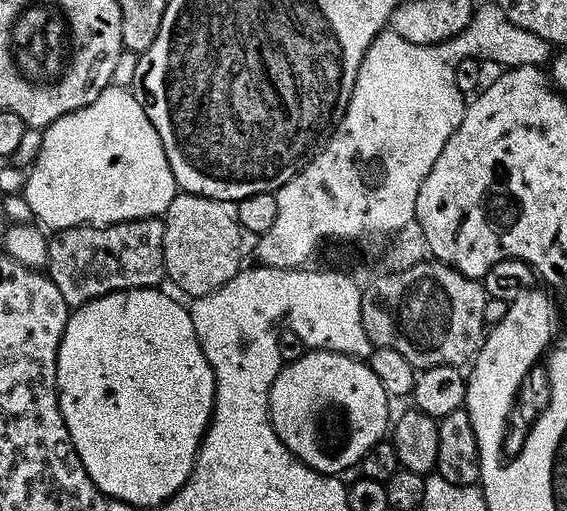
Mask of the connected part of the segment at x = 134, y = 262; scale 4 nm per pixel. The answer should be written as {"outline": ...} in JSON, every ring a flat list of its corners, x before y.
{"outline":[[148,216,147,218,139,218,138,220,124,220,118,224,76,224,70,228,58,228,48,237,49,242,49,262,47,265,47,275,51,278,51,282,55,282,55,286,59,290,59,294,63,294,63,302,67,302,70,309,83,306,87,302,91,302,100,296,106,296,112,292,126,292,132,288,155,288,166,279,166,270,164,262,164,219,156,216]]}

